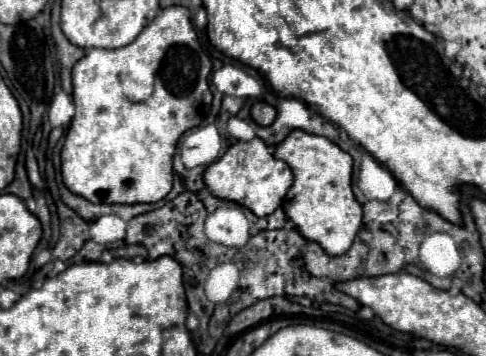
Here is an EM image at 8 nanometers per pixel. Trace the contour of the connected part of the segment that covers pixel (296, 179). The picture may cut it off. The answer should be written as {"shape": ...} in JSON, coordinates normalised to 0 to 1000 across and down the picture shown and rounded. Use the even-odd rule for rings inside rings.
{"shape":[[[603,365],[566,410],[566,444],[591,455],[603,483],[603,522],[582,562],[582,596],[611,635],[619,663],[652,680],[677,719],[702,719],[726,685],[743,635],[743,573],[722,534],[726,444],[665,382]]]}

